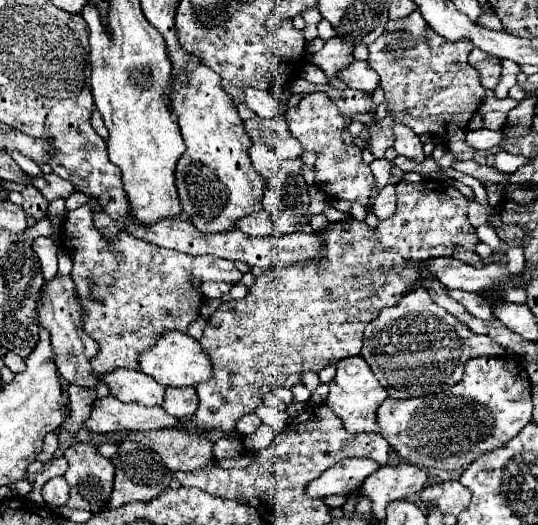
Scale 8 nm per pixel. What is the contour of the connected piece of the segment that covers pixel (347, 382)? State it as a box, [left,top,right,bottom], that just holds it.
[325,355,388,433]

